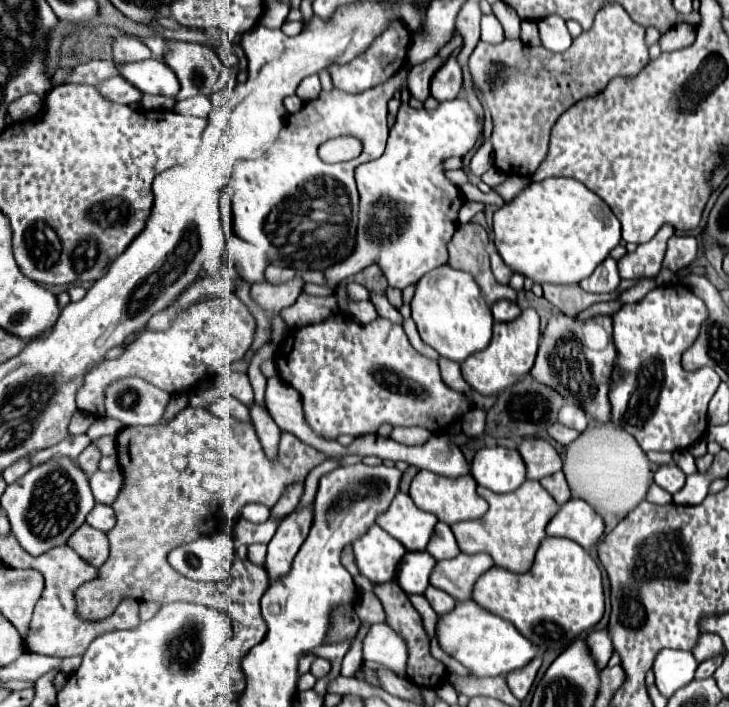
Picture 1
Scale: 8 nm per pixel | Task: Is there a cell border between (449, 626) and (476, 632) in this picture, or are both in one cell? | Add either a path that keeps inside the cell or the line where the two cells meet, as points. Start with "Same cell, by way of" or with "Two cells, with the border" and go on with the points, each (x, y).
Same cell, by way of (463, 626)

